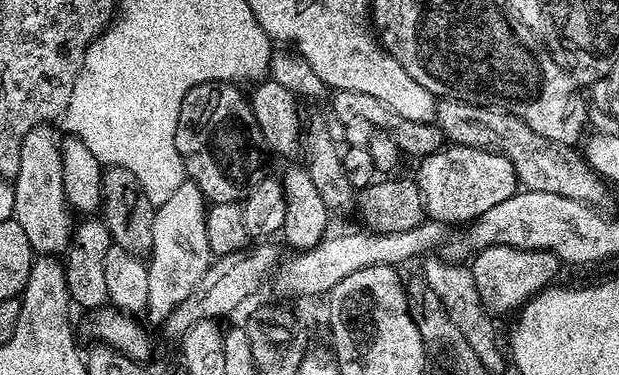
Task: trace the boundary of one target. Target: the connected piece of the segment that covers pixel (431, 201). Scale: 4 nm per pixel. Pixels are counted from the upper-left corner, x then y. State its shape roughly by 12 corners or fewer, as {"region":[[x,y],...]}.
{"region":[[449,144],[420,159],[430,219],[470,223],[519,189],[495,150]]}

